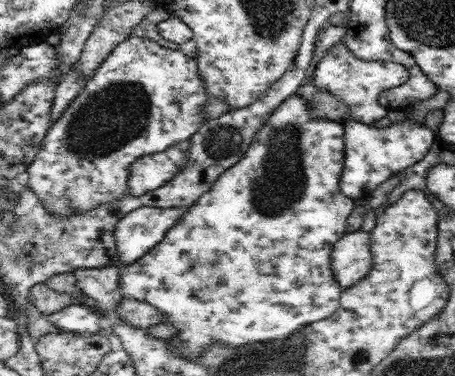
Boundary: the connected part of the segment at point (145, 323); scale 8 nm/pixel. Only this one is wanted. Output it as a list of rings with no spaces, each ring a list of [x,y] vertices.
[[[123,296],[115,311],[117,311],[117,317],[121,321],[133,327],[146,329],[155,326],[155,324],[163,323],[163,313],[161,311],[155,309],[155,306],[149,303],[134,298]]]

